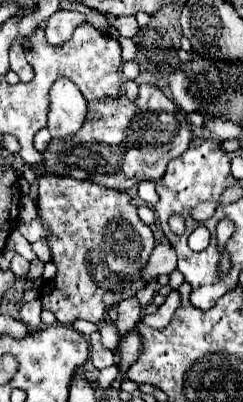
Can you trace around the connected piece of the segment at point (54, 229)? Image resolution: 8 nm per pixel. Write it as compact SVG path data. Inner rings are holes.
M44 174L38 182L38 212L44 224L50 228L50 236L46 240L52 248L52 262L58 268L56 276L42 284L40 300L42 308L50 310L60 324L74 324L76 320L100 322L114 304L132 298L146 286L142 270L148 264L150 252L154 250L154 236L152 230L138 218L136 206L126 192L110 190L88 180Z

